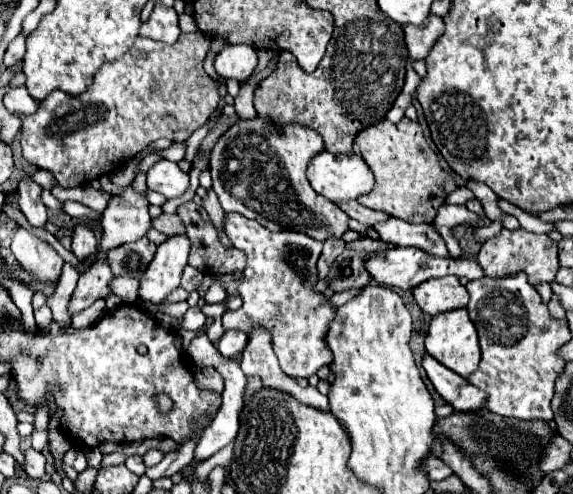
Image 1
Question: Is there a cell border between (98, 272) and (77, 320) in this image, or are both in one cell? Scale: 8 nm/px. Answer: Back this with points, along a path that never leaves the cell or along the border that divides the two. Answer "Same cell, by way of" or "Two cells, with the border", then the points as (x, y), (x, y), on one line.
Two cells, with the border (71, 316), (73, 316), (73, 313), (78, 313), (83, 311), (83, 309), (87, 309), (87, 307), (91, 307), (95, 301), (105, 299)

